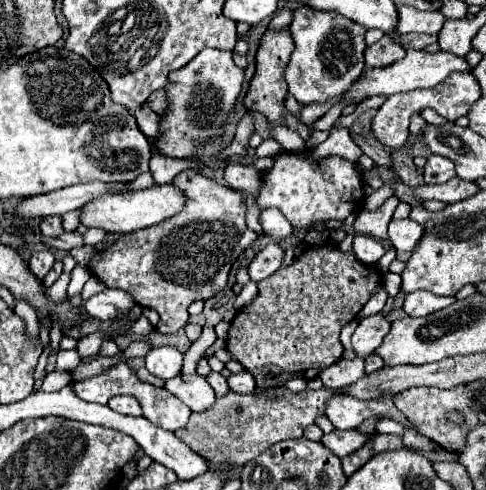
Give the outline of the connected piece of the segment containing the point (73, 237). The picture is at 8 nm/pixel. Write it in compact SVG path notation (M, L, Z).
M74 230L74 232L64 232L58 238L42 236L42 242L46 242L48 246L54 246L54 248L60 248L60 250L70 250L70 248L76 248L76 246L84 246L84 236Z

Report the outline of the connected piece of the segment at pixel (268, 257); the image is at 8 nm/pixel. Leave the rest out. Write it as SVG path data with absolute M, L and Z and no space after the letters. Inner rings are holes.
M276 244L266 246L260 254L256 254L256 258L248 266L250 280L260 282L260 280L268 278L272 272L276 272L280 268L282 256L284 256L284 250L280 246L276 246Z

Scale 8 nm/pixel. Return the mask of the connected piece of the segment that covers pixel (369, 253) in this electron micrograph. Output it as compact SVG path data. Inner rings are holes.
M356 234L354 236L354 254L364 264L376 264L384 256L384 246L380 240Z

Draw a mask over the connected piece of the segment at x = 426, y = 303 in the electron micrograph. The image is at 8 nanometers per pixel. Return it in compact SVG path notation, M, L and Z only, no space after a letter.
M412 292L406 296L402 310L412 318L420 318L420 316L428 316L436 310L450 306L452 302L454 302L454 298L442 298L442 296L436 296L430 292Z

